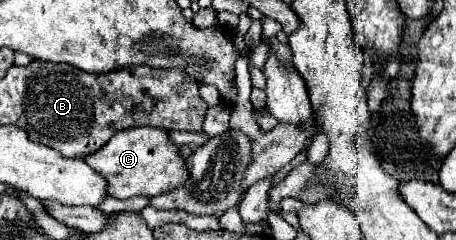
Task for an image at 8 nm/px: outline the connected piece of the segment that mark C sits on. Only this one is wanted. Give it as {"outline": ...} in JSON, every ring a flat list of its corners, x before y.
{"outline":[[134,127,114,135,100,151,84,157,86,163,102,173,108,181,108,195,116,199,130,199,134,195,156,197,168,193,188,181,188,165,180,155,180,149,166,129]]}

